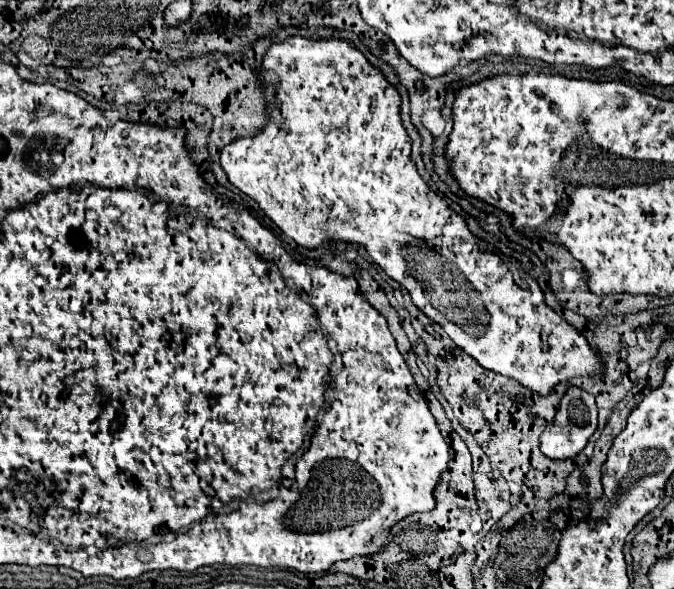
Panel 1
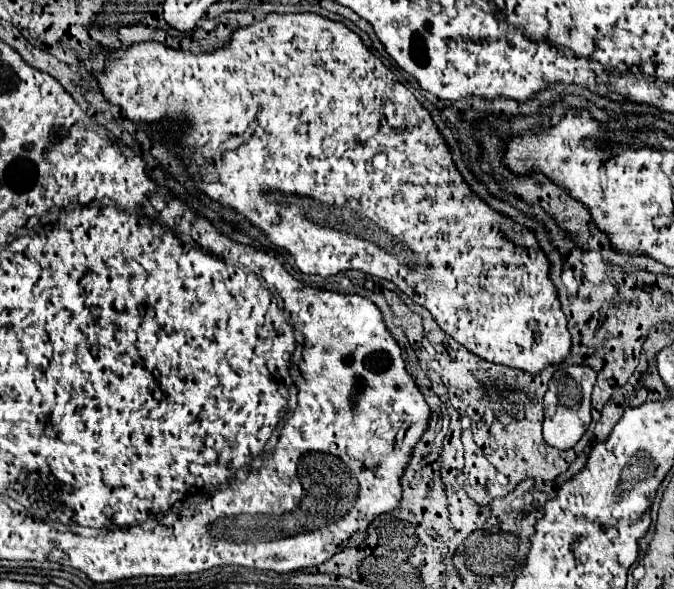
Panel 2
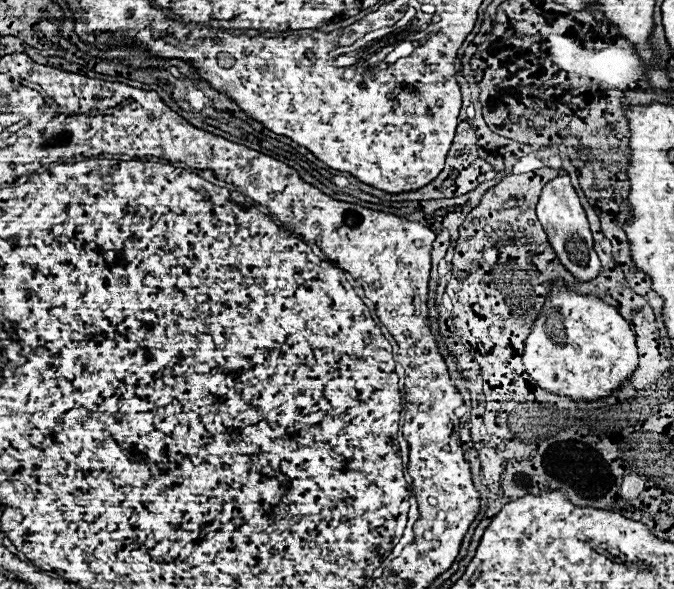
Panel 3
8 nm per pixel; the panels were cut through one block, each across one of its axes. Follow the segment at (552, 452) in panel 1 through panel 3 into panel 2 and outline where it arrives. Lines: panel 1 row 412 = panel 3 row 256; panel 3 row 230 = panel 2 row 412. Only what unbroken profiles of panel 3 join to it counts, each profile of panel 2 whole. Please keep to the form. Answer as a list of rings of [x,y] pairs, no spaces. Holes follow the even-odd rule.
[[[568,366],[558,368],[550,380],[548,392],[544,396],[544,440],[546,444],[558,450],[570,450],[588,430],[590,416],[590,398],[596,382],[596,372],[590,366]]]

